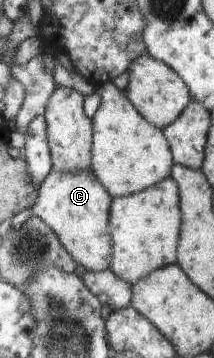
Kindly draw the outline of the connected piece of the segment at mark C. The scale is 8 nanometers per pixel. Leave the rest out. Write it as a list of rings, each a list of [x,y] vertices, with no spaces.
[[[92,169],[76,174],[50,171],[38,187],[38,198],[31,206],[32,214],[41,218],[53,231],[66,252],[78,266],[88,272],[110,268],[112,242],[109,227],[109,210],[113,198],[98,182]]]

